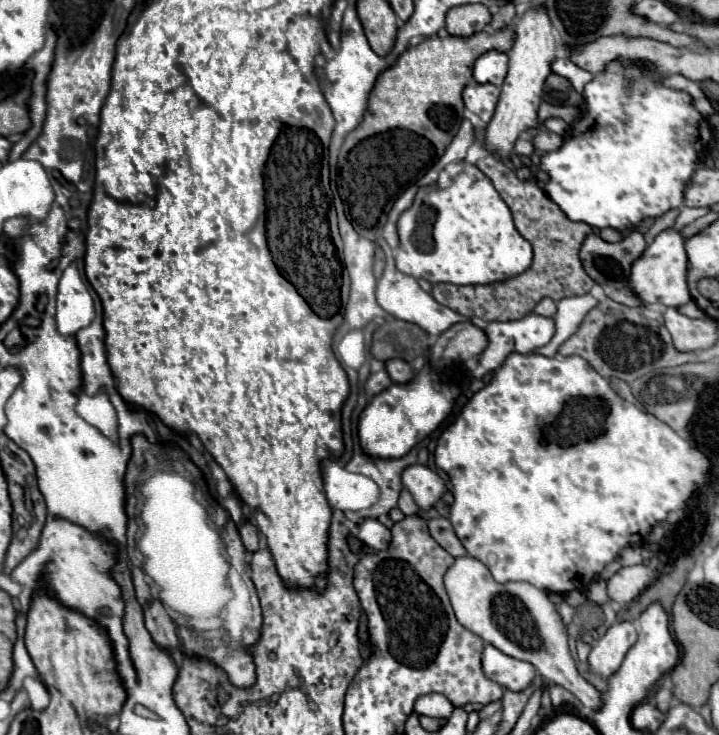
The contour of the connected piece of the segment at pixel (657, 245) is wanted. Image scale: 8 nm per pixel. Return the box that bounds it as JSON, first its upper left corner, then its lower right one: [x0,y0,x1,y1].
[629,229,691,307]

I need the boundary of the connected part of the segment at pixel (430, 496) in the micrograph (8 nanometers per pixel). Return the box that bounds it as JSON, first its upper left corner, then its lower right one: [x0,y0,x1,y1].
[401,463,445,511]

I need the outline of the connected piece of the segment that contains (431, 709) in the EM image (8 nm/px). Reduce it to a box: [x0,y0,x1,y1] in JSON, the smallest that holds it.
[415,693,453,719]

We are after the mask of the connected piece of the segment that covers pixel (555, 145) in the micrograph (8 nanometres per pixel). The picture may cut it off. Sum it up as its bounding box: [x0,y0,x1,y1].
[533,131,563,151]

